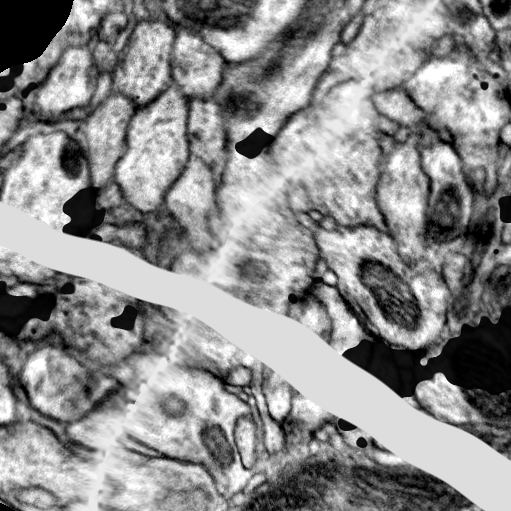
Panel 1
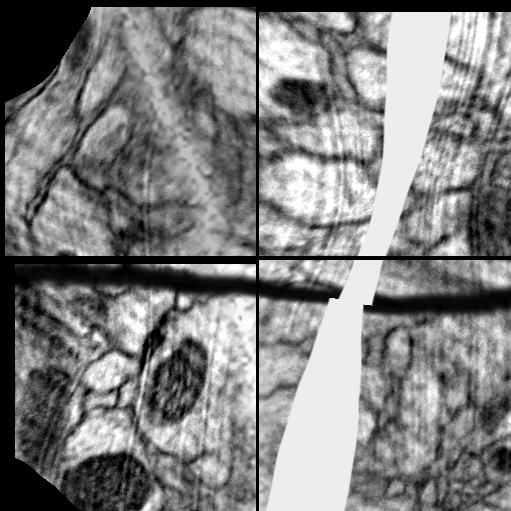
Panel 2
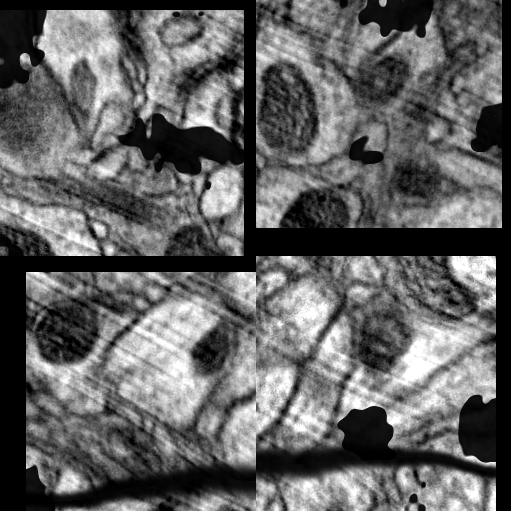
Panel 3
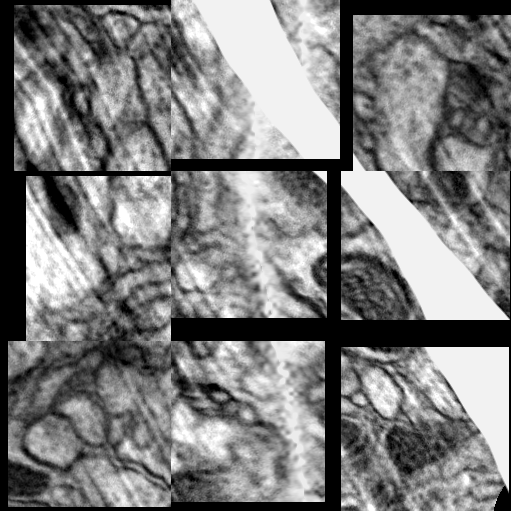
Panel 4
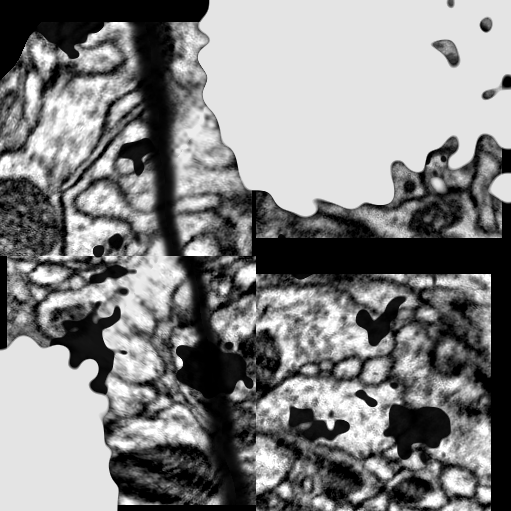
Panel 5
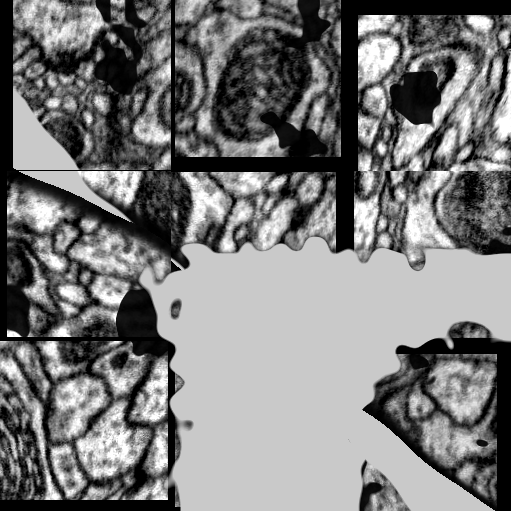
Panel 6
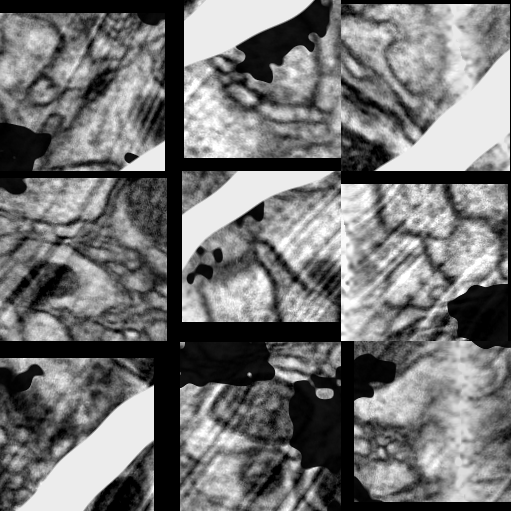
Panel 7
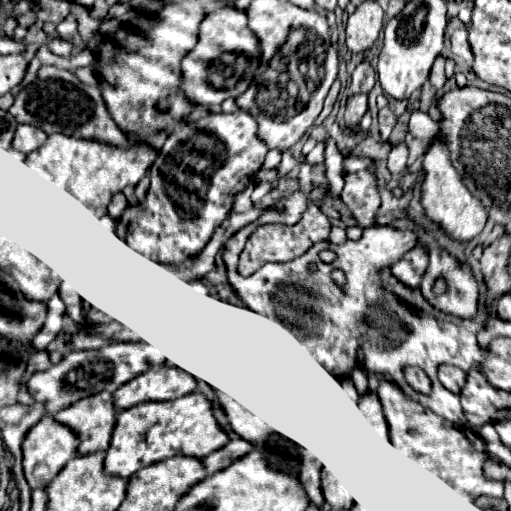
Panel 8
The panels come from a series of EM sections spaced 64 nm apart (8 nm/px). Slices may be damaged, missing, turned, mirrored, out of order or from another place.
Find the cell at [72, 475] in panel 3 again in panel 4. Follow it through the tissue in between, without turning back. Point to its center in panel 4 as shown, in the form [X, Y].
[88, 418]

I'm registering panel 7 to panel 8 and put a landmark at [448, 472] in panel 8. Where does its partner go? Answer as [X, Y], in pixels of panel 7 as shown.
[135, 109]

